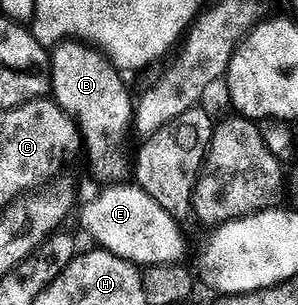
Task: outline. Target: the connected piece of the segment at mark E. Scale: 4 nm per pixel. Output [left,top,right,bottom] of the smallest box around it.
[82,185,188,268]

